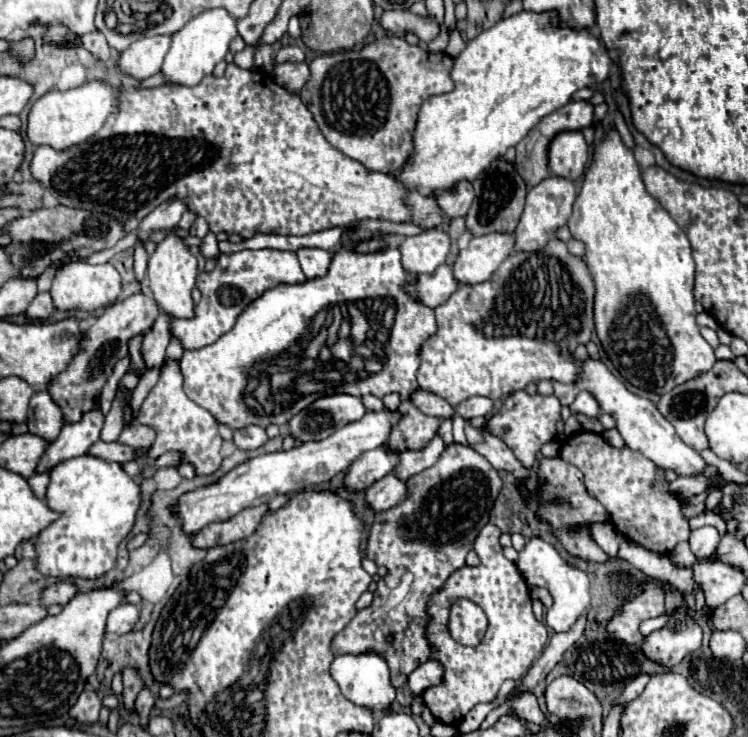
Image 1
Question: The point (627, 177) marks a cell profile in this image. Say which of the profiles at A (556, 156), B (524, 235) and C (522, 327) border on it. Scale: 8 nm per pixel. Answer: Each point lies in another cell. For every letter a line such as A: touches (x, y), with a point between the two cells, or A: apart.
A: touches (588, 163)
B: touches (572, 205)
C: touches (594, 294)

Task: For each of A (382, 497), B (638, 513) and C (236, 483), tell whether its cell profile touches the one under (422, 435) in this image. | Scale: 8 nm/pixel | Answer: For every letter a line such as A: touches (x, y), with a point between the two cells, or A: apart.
A: apart
B: apart
C: touches (396, 425)

